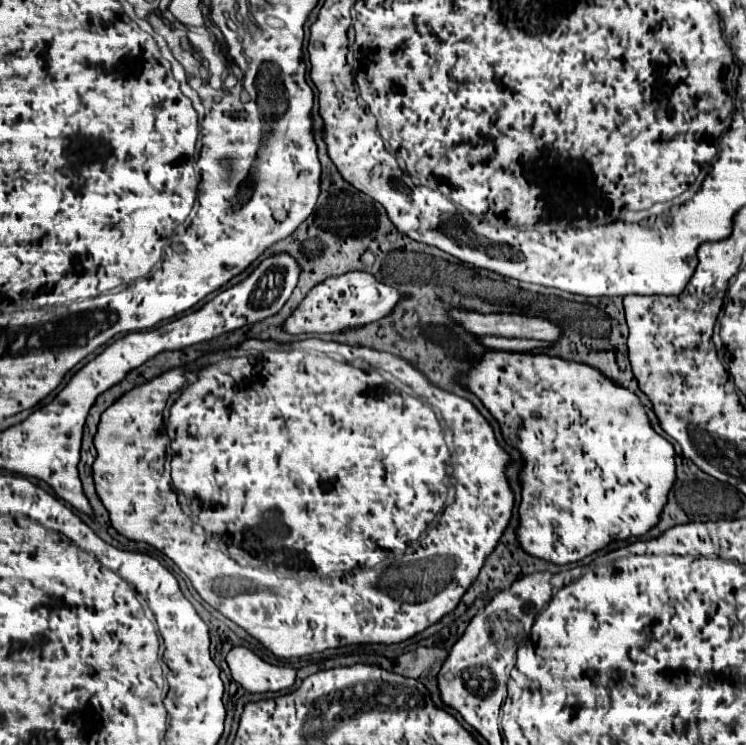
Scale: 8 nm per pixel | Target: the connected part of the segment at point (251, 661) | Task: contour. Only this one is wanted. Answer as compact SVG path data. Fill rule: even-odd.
M237 646L227 654L227 664L233 680L251 694L279 692L295 684L295 668L263 662L259 656L243 646Z

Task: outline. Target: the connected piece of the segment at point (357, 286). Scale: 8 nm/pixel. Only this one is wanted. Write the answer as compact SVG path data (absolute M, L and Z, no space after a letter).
M349 272L337 278L329 278L329 282L321 282L321 286L315 286L301 306L293 312L293 316L287 318L285 330L291 334L321 334L321 332L341 332L347 328L365 326L367 322L373 322L377 318L383 318L393 310L393 306L399 302L399 292L375 280L367 272Z

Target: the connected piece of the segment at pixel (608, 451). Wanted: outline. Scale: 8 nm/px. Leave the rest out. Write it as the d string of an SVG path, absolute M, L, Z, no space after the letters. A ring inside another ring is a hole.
M491 350L461 378L461 384L481 398L499 422L505 440L519 448L525 458L517 540L527 554L553 564L569 564L601 550L611 540L639 538L657 524L657 514L661 514L661 506L665 506L665 494L669 486L673 486L675 452L673 446L651 428L633 392L609 382L599 370L579 362L505 350Z

